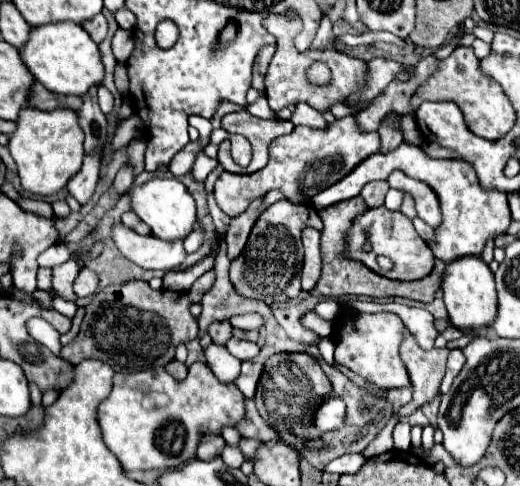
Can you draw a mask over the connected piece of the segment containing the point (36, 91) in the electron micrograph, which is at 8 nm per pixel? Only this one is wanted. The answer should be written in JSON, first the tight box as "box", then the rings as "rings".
{"box":[28,82,82,112],"rings":[[[38,82],[32,86],[32,100],[28,102],[34,108],[40,110],[54,110],[54,108],[72,108],[74,112],[80,112],[82,106],[82,98],[80,96],[64,96],[64,94],[52,94],[50,90],[46,90],[44,86],[40,86]]]}

